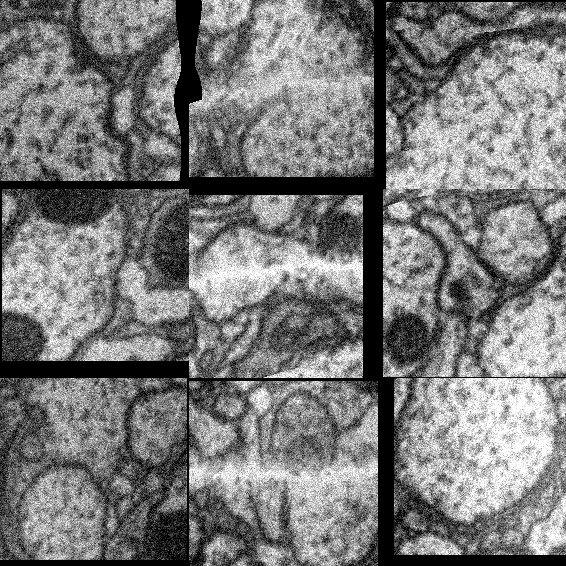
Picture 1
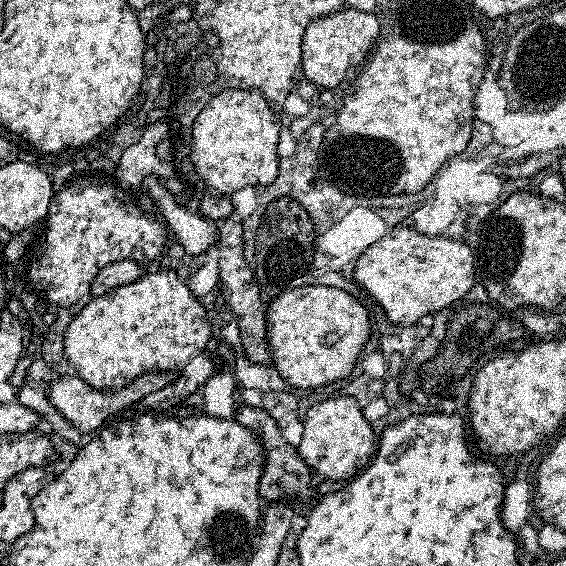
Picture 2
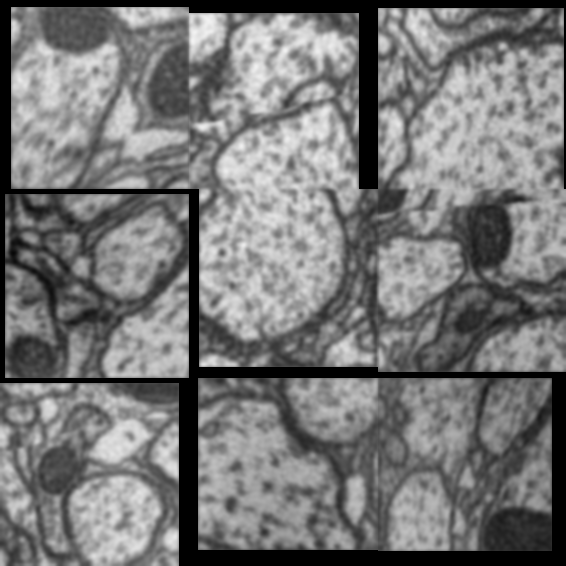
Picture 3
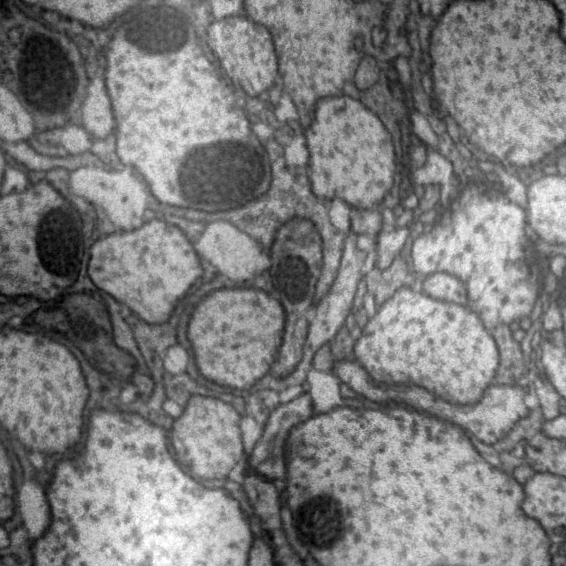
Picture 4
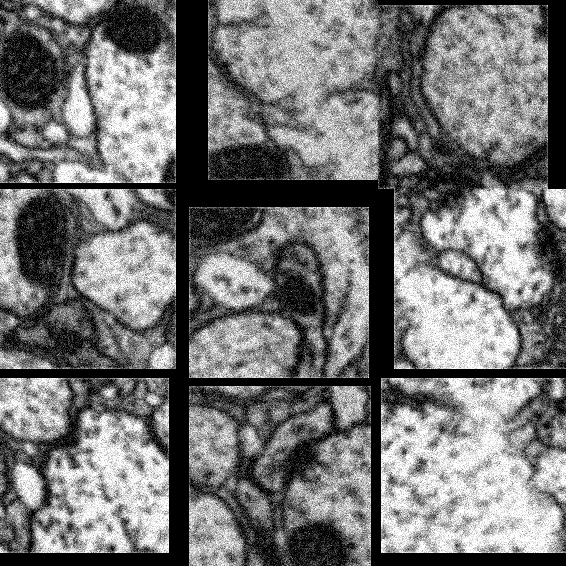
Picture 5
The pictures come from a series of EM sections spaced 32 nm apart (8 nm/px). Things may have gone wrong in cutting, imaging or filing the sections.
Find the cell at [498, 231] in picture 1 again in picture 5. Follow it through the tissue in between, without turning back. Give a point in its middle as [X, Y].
[203, 446]

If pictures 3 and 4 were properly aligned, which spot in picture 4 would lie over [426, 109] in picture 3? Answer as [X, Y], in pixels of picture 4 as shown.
[498, 476]

